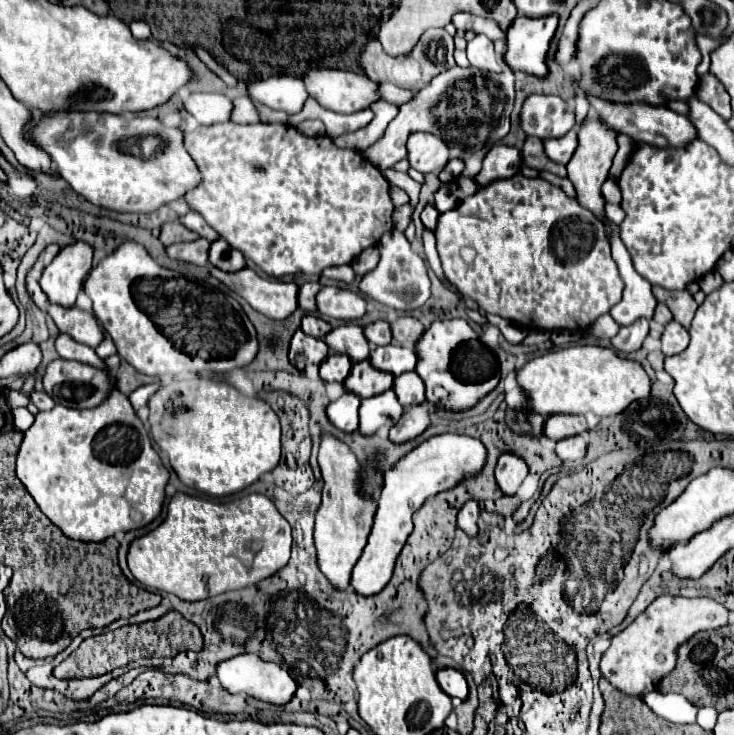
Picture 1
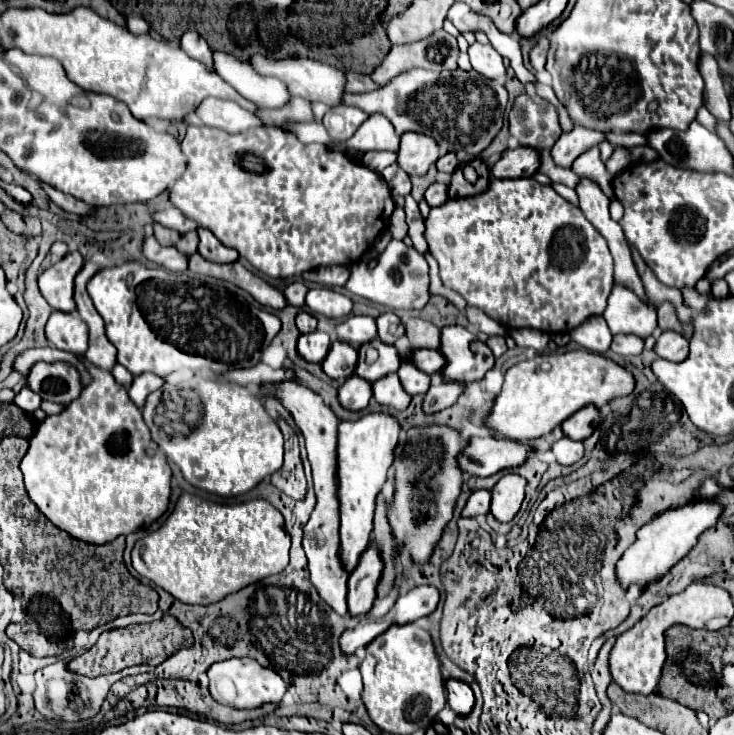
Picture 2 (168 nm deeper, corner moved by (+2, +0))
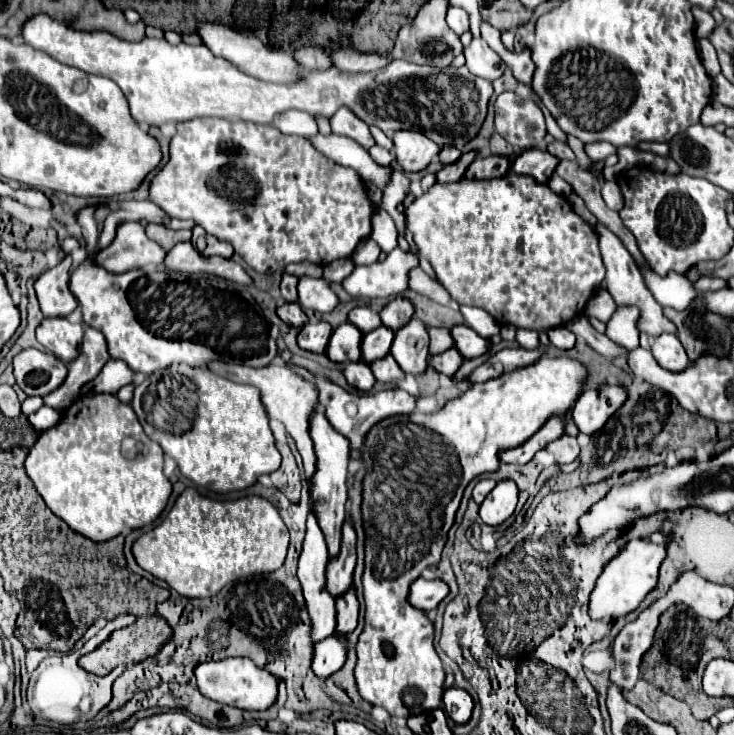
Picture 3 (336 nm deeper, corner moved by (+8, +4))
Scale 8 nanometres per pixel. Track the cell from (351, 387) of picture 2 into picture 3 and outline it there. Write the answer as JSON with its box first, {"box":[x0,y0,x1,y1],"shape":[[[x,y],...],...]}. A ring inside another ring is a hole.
{"box":[343,361,375,393],"shape":[[[361,361],[359,363],[349,363],[343,369],[343,375],[345,375],[345,379],[347,379],[347,383],[351,387],[355,387],[355,389],[359,389],[363,393],[367,393],[373,387],[373,383],[375,383],[375,377],[373,377],[371,369],[365,363],[361,363]]]}

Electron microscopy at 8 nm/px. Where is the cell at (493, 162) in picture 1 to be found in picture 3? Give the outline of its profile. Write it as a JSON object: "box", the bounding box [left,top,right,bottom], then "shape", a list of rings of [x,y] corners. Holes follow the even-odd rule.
{"box":[511,149,557,183],"shape":[[[527,149],[515,159],[511,159],[513,173],[531,175],[535,181],[541,181],[541,183],[545,183],[551,177],[553,165],[557,165],[557,157],[541,149]]]}

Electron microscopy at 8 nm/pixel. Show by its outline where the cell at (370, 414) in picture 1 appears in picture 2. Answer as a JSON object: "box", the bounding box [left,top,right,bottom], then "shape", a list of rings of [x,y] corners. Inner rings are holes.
{"box":[373,373,411,411],"shape":[[[389,373],[387,377],[381,377],[379,381],[375,381],[373,385],[373,395],[379,403],[383,405],[391,405],[395,407],[397,411],[405,409],[411,401],[411,395],[405,393],[399,377],[395,373]]]}

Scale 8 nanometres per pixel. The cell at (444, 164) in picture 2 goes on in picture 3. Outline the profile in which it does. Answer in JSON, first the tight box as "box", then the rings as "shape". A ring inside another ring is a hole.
{"box":[439,147,461,165],"shape":[[[443,147],[441,151],[439,151],[439,161],[443,163],[443,165],[449,165],[451,161],[457,161],[459,159],[459,155],[461,155],[461,151],[457,149],[457,147]]]}

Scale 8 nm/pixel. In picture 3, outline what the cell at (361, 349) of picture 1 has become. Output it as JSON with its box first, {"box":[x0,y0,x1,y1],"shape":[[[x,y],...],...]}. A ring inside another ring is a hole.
{"box":[347,305,381,335],"shape":[[[367,305],[365,307],[355,307],[349,311],[349,317],[347,317],[349,323],[353,323],[363,335],[377,329],[381,325],[381,319],[379,319],[379,313],[373,313]]]}

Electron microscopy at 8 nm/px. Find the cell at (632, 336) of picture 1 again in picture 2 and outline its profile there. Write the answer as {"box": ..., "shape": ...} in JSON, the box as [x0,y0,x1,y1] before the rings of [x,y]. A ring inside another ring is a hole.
{"box":[611,335,643,357],"shape":[[[617,335],[613,339],[611,351],[621,355],[621,357],[629,357],[629,355],[639,355],[643,351],[643,339],[635,337],[635,335]]]}

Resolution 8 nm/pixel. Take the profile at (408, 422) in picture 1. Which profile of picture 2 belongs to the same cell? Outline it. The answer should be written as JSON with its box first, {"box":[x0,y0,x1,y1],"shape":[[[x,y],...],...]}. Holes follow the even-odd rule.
{"box":[423,381,465,413],"shape":[[[457,381],[433,383],[429,387],[429,391],[425,393],[425,401],[423,401],[425,413],[435,413],[435,411],[441,411],[441,409],[455,405],[459,395],[463,393],[463,389],[465,389],[465,385],[457,383]]]}

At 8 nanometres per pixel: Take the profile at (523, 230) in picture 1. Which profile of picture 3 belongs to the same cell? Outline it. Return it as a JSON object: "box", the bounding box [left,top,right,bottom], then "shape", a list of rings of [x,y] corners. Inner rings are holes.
{"box":[407,173,605,331],"shape":[[[507,173],[499,179],[489,179],[489,181],[473,181],[473,179],[461,179],[457,183],[451,185],[433,185],[427,193],[423,193],[421,197],[415,199],[415,203],[407,209],[407,221],[409,221],[409,231],[413,235],[415,245],[419,247],[419,253],[423,257],[429,259],[435,277],[439,279],[439,283],[449,291],[449,295],[459,303],[459,305],[475,305],[485,309],[489,315],[495,317],[495,321],[499,325],[515,325],[515,327],[523,327],[523,329],[537,329],[537,331],[547,331],[551,327],[557,325],[567,325],[571,319],[575,319],[577,315],[583,313],[589,297],[593,295],[593,289],[601,287],[603,279],[605,279],[605,263],[603,257],[599,253],[597,247],[597,233],[593,231],[591,225],[587,225],[571,207],[571,203],[553,193],[545,183],[537,183],[533,181],[533,177],[529,175],[517,175],[517,173]]]}

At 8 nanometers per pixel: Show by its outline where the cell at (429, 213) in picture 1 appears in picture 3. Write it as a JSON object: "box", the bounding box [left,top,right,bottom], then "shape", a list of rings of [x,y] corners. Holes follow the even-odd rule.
{"box":[435,153,477,183],"shape":[[[463,153],[455,163],[451,163],[451,165],[445,165],[435,177],[437,177],[437,183],[455,183],[455,181],[459,181],[461,177],[463,177],[463,173],[465,173],[465,169],[469,167],[469,163],[475,159],[475,155],[477,153]]]}

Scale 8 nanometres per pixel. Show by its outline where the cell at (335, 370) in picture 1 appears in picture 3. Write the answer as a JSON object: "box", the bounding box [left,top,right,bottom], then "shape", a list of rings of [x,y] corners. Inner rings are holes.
{"box":[327,323,363,363],"shape":[[[349,323],[339,325],[329,339],[327,357],[333,363],[355,363],[355,361],[359,361],[361,359],[361,351],[359,351],[361,337],[363,335],[357,331],[357,327],[353,327]]]}

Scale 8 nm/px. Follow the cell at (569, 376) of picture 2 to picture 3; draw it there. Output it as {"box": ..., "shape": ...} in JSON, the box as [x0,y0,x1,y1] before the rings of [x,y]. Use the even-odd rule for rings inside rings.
{"box":[355,357,589,717],"shape":[[[541,357],[539,361],[505,373],[503,377],[489,379],[485,383],[471,385],[467,393],[449,401],[437,413],[409,413],[393,415],[381,421],[369,431],[367,443],[361,451],[365,479],[363,479],[363,523],[365,523],[365,629],[357,643],[357,667],[355,679],[359,695],[371,703],[383,707],[393,717],[413,717],[425,711],[433,711],[441,705],[443,697],[443,669],[441,659],[433,647],[433,623],[423,611],[417,611],[407,603],[409,585],[429,565],[435,565],[441,557],[447,531],[453,525],[455,511],[459,507],[463,489],[467,483],[487,471],[499,467],[497,451],[519,447],[527,441],[547,419],[553,415],[565,415],[583,391],[583,383],[589,371],[583,363],[571,357]]]}

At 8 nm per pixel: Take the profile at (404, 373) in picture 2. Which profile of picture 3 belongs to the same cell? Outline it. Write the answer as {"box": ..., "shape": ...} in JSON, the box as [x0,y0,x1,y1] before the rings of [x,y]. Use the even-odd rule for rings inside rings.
{"box":[391,319,429,375],"shape":[[[411,319],[403,329],[395,333],[391,353],[403,373],[421,375],[427,369],[429,335],[425,323]]]}

